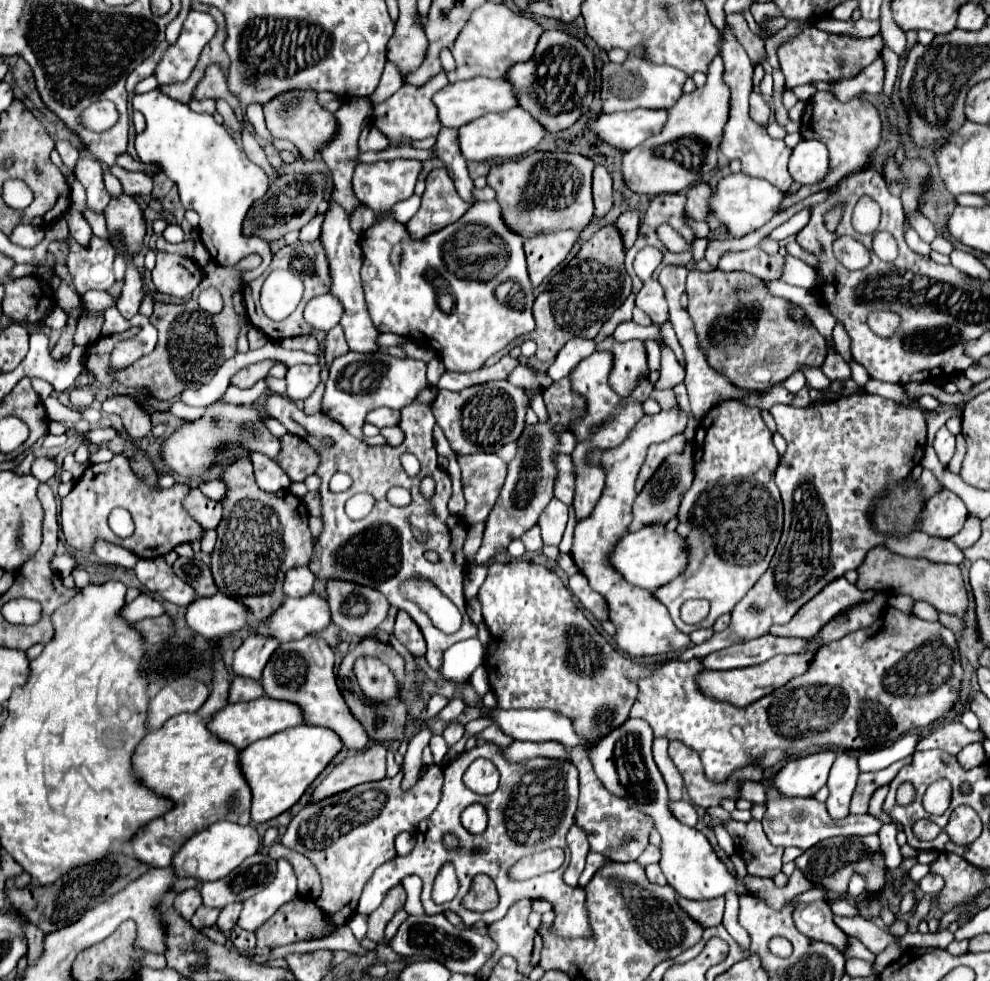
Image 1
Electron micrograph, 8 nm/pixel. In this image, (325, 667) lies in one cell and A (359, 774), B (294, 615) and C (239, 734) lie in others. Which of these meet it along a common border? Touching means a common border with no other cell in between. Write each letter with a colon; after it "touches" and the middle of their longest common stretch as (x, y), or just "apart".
A: touches (365, 748)
B: touches (301, 638)
C: touches (288, 702)

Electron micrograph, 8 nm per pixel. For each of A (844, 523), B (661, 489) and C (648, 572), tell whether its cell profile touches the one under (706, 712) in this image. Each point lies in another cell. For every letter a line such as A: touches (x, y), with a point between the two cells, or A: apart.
A: touches (689, 658)
B: apart
C: apart

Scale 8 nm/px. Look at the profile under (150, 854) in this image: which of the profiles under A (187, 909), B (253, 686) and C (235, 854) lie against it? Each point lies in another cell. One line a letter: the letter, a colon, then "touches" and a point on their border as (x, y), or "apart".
A: apart
B: touches (228, 690)
C: touches (208, 827)

